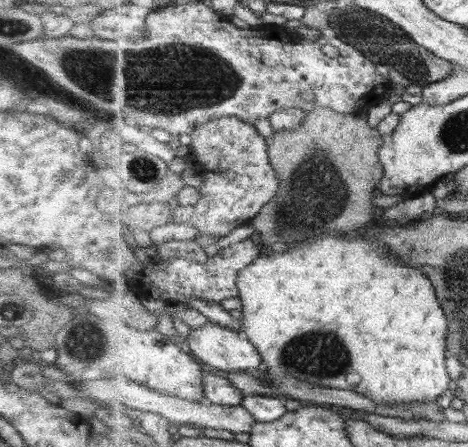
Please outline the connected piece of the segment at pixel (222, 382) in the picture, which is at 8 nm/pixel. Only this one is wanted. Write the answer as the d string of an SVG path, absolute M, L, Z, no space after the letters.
M207 374L203 377L205 398L209 404L220 406L240 406L244 396L237 383L232 378L221 378L215 374Z

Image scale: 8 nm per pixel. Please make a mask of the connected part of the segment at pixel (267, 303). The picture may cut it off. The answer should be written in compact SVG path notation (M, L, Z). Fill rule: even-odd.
M333 233L335 236L323 236L319 242L311 244L291 245L295 248L289 250L271 252L261 255L253 264L244 268L238 276L238 298L242 302L242 336L245 336L261 352L263 364L266 369L276 372L279 376L295 377L299 380L305 380L317 386L329 388L339 388L351 390L357 393L363 393L371 398L377 404L397 404L397 403L433 403L439 400L443 394L447 394L451 378L445 366L447 357L447 332L449 332L449 323L447 316L441 308L441 303L437 300L433 281L425 272L418 268L411 268L400 262L390 251L390 246L383 243L369 243L366 237L361 238L358 233L354 235L337 236L340 233ZM349 374L358 374L359 382L351 384L345 376Z

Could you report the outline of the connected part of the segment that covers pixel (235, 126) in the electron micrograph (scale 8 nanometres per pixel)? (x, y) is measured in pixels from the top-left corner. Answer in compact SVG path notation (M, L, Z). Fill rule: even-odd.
M223 116L211 122L202 124L191 134L192 143L189 159L196 161L194 168L200 172L203 184L198 188L201 192L201 200L193 206L178 205L173 209L172 222L175 224L192 224L198 229L198 234L209 234L221 238L233 232L235 228L249 224L262 211L262 208L277 194L279 179L275 169L270 163L267 139L258 131L253 124L247 124L235 116Z

